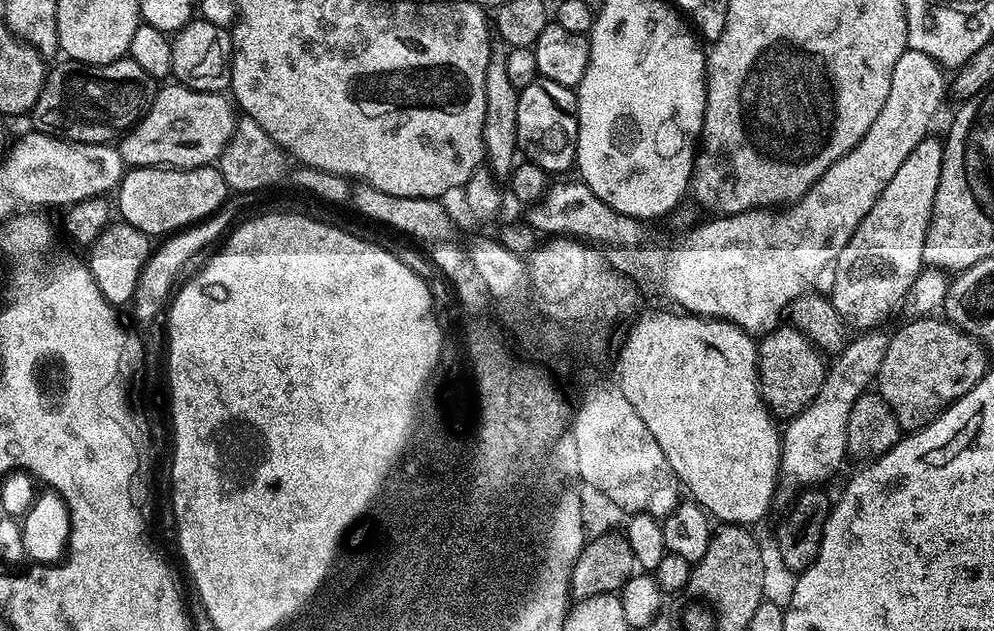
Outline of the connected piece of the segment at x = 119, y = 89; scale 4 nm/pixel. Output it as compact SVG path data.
M131 58L115 60L109 64L77 64L75 60L70 59L65 59L63 63L56 64L53 68L51 65L47 69L44 85L38 94L38 102L30 113L33 129L54 138L94 144L115 141L147 114L158 91L157 81Z

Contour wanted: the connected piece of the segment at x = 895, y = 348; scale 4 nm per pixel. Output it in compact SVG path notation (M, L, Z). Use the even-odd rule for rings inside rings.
M944 318L913 319L889 335L886 354L874 381L880 397L887 402L890 410L894 410L894 418L898 418L901 429L908 434L919 432L937 420L951 404L968 392L968 335Z

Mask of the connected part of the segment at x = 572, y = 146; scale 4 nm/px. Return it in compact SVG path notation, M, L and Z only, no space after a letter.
M538 78L530 86L519 89L518 98L518 138L519 151L524 152L531 163L549 174L564 172L576 162L576 93L558 82Z

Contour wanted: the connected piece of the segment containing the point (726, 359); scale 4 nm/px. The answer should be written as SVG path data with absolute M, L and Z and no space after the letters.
M660 310L654 316L637 319L628 336L628 341L620 350L618 360L618 380L623 403L634 406L638 417L642 418L654 439L664 452L670 467L681 485L690 490L695 503L700 505L711 517L718 518L717 521L728 524L739 524L741 526L752 526L770 508L772 496L776 488L776 482L780 480L780 445L781 433L777 430L777 421L769 411L762 396L760 395L760 382L757 380L757 341L748 335L738 325L719 319L705 319L703 316L677 314L672 310Z

